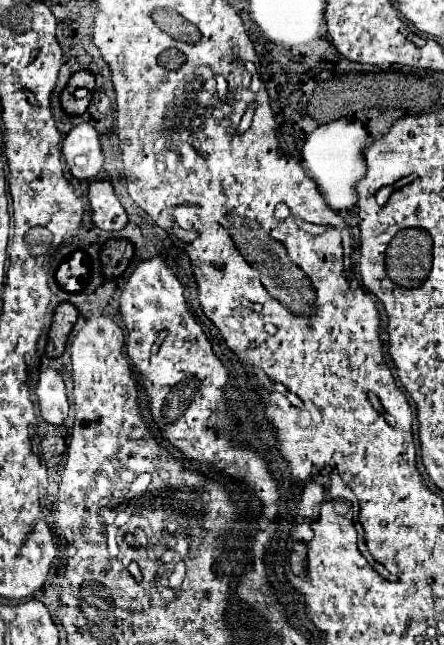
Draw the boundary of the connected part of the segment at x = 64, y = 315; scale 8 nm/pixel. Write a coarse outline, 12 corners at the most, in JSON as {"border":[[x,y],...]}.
{"border":[[69,302],[55,308],[45,354],[57,358],[77,322]]}

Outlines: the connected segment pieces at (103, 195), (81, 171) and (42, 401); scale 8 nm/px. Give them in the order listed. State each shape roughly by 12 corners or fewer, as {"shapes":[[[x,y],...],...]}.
{"shapes":[[[111,182],[89,186],[91,220],[101,230],[127,224]],[[75,126],[63,140],[73,178],[95,178],[103,166],[97,130]],[[51,368],[37,382],[41,418],[63,428],[69,412],[65,384]]]}

